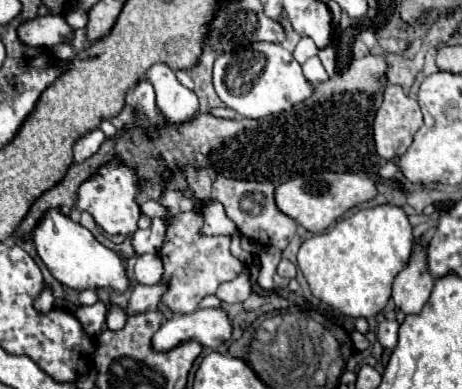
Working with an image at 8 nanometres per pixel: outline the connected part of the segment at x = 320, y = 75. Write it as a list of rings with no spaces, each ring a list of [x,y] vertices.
[[[313,56],[313,58],[309,58],[309,60],[303,64],[303,74],[305,74],[305,78],[307,78],[309,82],[313,82],[313,84],[325,82],[325,80],[329,78],[327,72],[325,72],[325,68],[323,68],[323,64],[321,64],[321,60],[319,60],[319,56]]]

